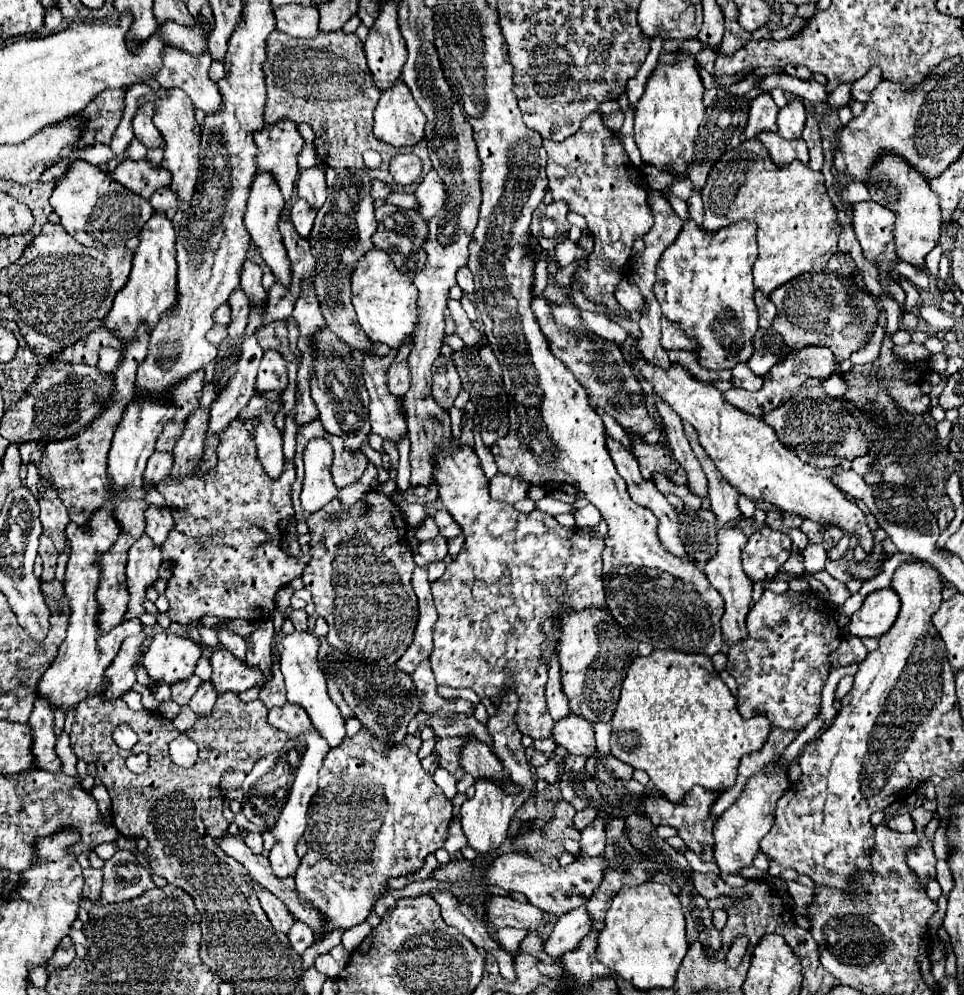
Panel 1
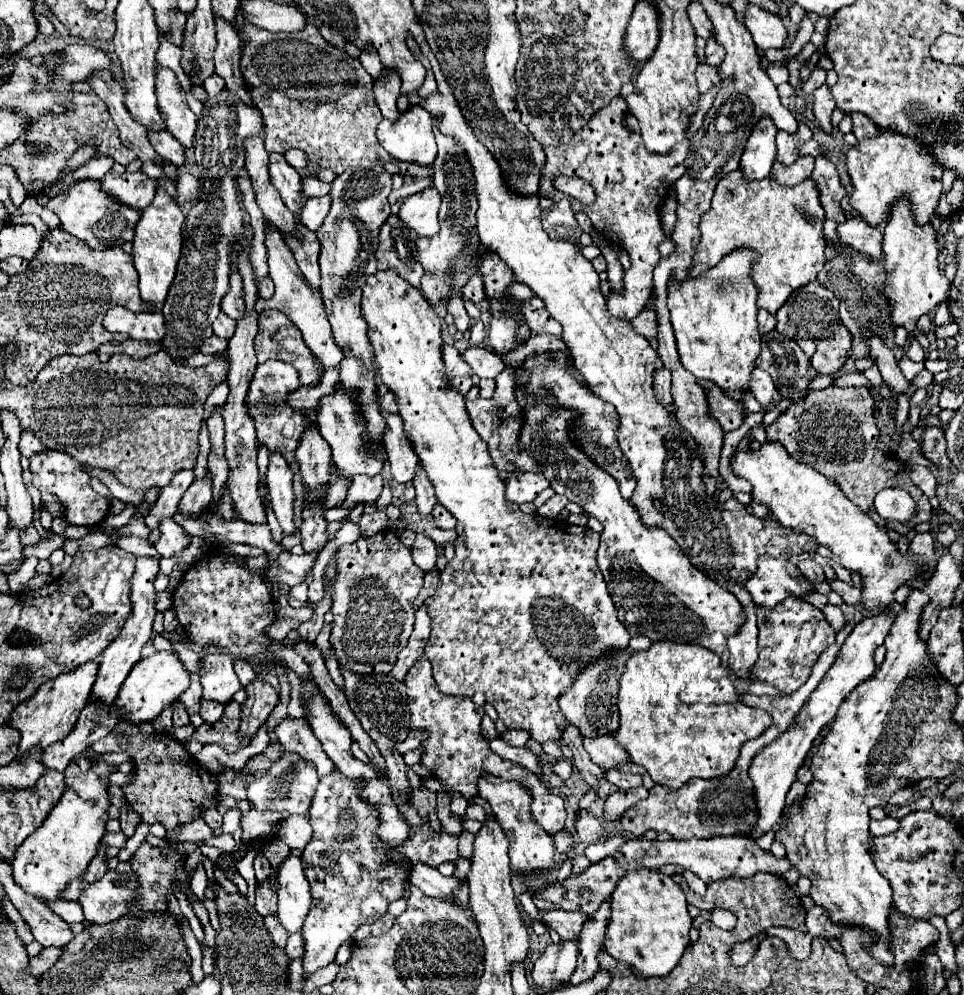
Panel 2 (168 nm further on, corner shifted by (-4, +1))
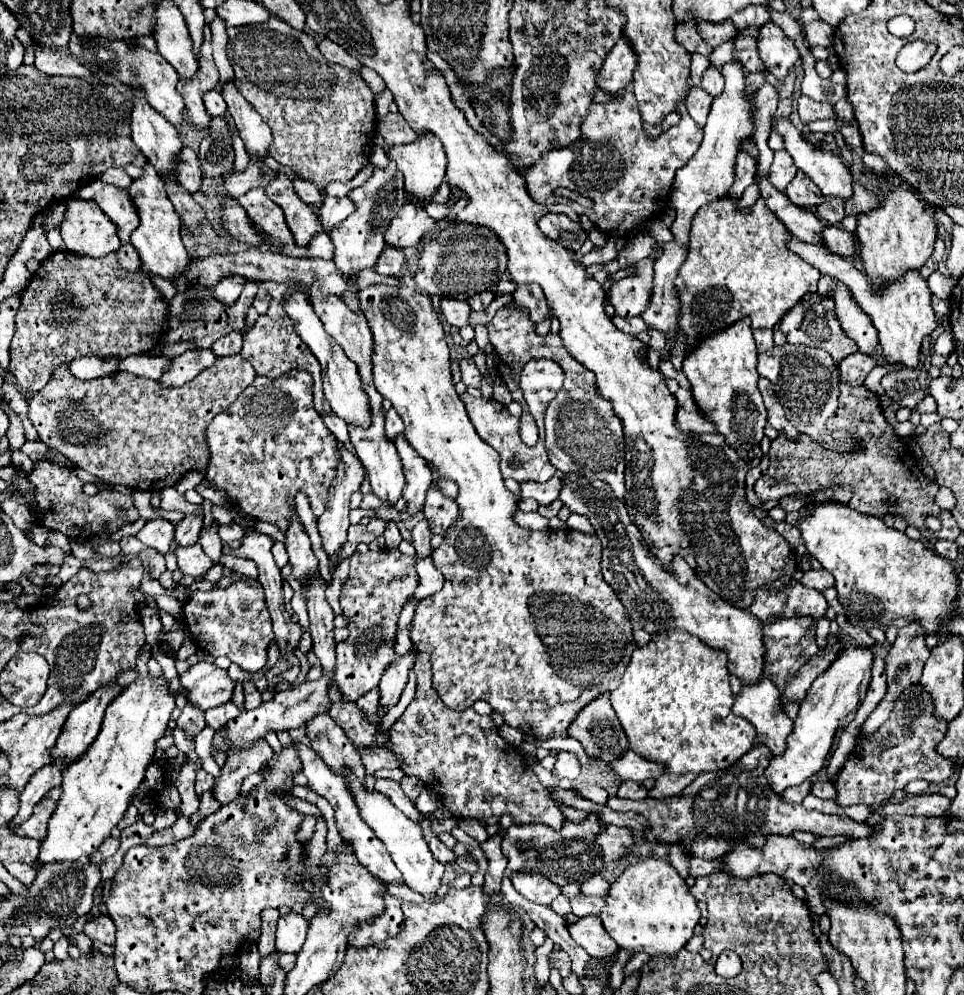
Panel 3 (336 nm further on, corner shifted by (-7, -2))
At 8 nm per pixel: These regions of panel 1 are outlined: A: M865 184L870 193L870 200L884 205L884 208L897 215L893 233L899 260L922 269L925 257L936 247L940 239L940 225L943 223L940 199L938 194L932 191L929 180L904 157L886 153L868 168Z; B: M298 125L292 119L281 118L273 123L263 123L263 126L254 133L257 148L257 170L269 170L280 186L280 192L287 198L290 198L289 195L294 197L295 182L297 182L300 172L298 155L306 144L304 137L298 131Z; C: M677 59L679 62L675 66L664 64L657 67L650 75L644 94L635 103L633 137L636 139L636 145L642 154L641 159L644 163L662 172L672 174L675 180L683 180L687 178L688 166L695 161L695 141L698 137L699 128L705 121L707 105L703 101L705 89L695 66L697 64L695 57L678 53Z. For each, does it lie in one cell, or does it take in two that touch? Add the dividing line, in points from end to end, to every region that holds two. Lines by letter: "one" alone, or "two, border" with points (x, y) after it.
A: one
B: one
C: one

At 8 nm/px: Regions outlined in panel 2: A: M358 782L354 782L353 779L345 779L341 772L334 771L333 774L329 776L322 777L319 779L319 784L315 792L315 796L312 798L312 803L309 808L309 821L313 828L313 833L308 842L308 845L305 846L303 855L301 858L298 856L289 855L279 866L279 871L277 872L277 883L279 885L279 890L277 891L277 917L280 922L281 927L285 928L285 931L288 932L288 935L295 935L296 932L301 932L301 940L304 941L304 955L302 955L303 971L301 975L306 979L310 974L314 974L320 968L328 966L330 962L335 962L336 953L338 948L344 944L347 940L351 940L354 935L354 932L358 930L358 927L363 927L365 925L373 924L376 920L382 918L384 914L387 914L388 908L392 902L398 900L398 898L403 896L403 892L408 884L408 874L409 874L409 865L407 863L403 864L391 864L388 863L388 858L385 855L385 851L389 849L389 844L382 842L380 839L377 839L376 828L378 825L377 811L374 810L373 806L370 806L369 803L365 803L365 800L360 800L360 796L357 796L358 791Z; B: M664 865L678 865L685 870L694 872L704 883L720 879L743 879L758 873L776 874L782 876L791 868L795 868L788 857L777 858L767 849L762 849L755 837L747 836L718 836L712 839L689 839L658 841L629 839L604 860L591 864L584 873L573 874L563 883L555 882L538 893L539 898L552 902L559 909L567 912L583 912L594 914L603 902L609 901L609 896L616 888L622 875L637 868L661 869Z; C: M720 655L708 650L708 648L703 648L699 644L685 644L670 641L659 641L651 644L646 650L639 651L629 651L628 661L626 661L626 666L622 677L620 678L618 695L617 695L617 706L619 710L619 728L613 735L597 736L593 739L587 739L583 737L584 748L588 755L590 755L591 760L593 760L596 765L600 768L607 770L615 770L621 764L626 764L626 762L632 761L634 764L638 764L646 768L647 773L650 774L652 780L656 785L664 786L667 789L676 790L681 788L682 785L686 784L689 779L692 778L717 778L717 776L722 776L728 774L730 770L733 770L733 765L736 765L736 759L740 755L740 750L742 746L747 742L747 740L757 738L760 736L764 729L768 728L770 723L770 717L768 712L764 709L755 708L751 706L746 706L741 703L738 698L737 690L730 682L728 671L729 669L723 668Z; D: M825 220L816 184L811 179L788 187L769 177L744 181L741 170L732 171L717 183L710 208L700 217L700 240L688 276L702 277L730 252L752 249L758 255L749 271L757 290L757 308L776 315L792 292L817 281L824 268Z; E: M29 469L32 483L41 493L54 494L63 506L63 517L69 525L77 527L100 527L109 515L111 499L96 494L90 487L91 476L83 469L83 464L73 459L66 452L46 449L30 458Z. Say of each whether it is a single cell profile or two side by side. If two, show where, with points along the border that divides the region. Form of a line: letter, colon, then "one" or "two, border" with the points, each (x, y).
A: two, border (301, 858), (302, 869), (309, 883), (311, 898), (309, 912), (303, 919), (301, 931)
B: one
C: two, border (613, 734), (615, 741), (631, 760)
D: one
E: one

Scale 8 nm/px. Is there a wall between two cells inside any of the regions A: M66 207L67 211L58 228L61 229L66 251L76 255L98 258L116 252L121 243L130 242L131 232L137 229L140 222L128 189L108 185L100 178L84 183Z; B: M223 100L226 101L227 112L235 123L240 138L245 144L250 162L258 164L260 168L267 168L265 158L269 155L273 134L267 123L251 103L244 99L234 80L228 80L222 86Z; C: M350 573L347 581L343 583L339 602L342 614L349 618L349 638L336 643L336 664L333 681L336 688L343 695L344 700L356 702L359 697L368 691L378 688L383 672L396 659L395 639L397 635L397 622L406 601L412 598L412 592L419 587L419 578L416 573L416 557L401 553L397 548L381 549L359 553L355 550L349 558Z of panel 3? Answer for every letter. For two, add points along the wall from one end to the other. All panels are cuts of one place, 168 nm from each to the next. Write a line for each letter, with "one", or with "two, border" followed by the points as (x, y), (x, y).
A: two, border (76, 196), (91, 199), (96, 203), (100, 210), (115, 225), (121, 242)
B: one
C: one

